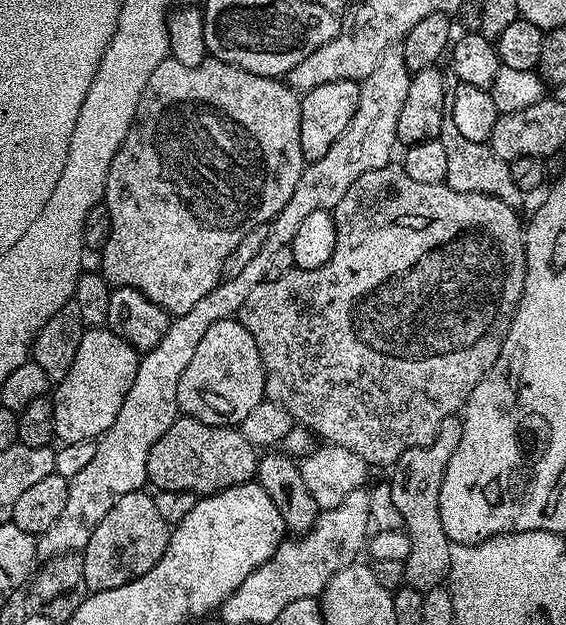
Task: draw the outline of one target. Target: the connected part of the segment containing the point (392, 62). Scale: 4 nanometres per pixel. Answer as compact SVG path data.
M397 48L388 50L383 60L379 60L375 72L371 72L371 76L367 76L365 81L360 83L359 104L355 116L351 116L351 124L347 124L347 132L343 132L343 136L339 136L339 140L335 140L335 144L327 148L327 156L306 165L304 172L299 176L299 184L295 184L295 192L291 192L291 200L287 200L287 204L283 204L280 212L273 217L273 221L268 223L269 239L261 242L261 250L258 254L253 256L239 273L228 275L211 292L207 292L207 296L203 296L203 300L199 300L199 304L195 304L191 312L176 315L170 321L163 340L159 340L155 348L146 350L140 355L141 363L135 372L135 384L131 384L131 392L127 392L127 400L123 400L123 408L119 408L119 416L115 416L115 424L111 424L111 428L107 428L107 432L96 439L97 447L93 459L74 478L69 479L67 505L63 508L59 520L55 520L55 524L51 524L51 528L47 528L47 532L43 532L37 539L37 553L42 559L84 551L87 540L91 540L91 532L99 524L99 520L103 520L103 516L111 512L114 504L123 496L127 496L127 492L135 492L146 485L147 456L151 456L151 448L155 448L155 440L159 440L159 436L163 436L163 432L167 432L167 428L171 428L173 421L179 417L177 408L179 376L183 376L183 368L187 368L191 356L195 356L195 347L199 345L199 340L203 340L203 335L207 333L207 328L211 328L211 324L224 318L232 318L241 311L243 300L247 300L252 290L259 288L259 284L266 281L267 268L271 268L271 256L279 252L279 248L289 246L291 240L295 240L295 232L300 222L310 212L332 211L333 207L339 204L339 200L347 196L347 188L351 188L351 184L355 184L355 180L359 180L363 172L375 172L375 168L383 168L394 161L393 146L398 145L399 112L403 108L403 100L407 100L410 77L411 71L405 63L404 53Z

